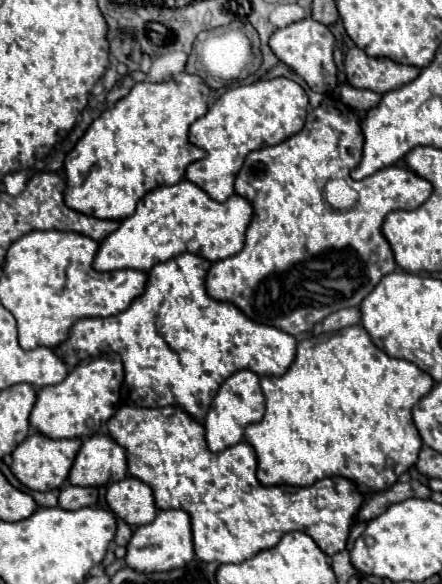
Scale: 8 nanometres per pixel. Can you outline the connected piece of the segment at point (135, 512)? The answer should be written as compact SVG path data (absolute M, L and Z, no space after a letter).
M127 476L111 484L107 490L107 502L109 508L131 526L149 524L157 516L151 486L133 476Z

